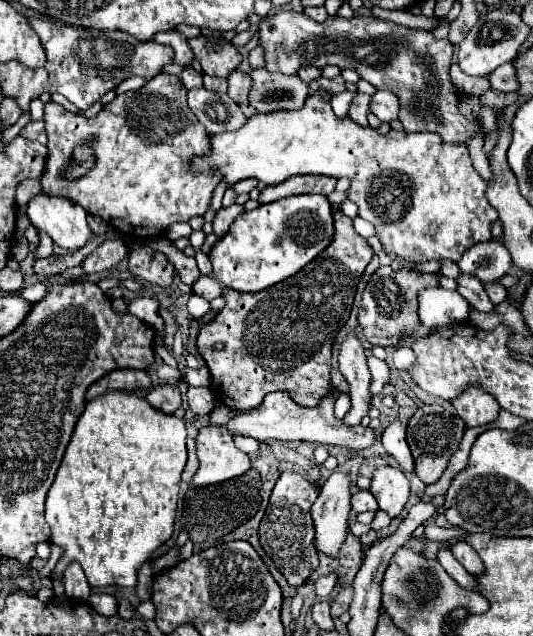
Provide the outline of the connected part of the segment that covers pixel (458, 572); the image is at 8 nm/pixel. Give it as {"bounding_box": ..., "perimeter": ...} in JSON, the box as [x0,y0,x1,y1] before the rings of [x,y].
{"bounding_box":[438,549,476,589],"perimeter":[[[440,549],[440,551],[438,551],[438,561],[442,563],[442,567],[444,567],[462,587],[466,587],[466,589],[474,589],[474,587],[476,587],[472,575],[454,559],[454,555],[450,553],[450,549]]]}

